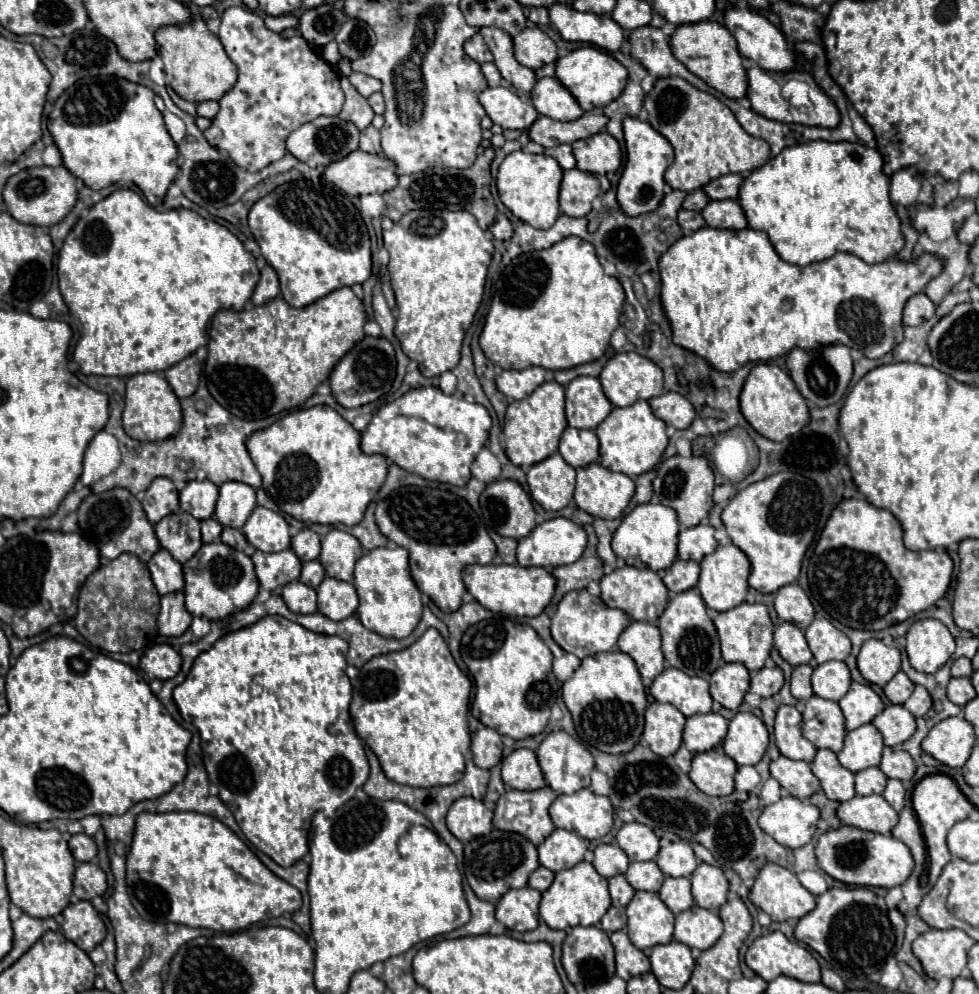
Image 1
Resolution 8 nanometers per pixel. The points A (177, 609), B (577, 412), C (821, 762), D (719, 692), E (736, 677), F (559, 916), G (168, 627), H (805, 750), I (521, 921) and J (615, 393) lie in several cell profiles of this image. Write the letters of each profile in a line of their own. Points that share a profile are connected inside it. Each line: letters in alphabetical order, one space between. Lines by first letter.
A G
B
C
D E
F
H
I
J

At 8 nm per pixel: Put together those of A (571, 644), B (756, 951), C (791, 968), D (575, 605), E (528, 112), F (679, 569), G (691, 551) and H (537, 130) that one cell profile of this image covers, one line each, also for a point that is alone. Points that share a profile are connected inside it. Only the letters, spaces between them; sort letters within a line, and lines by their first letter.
A D
B C
E
F
G
H

